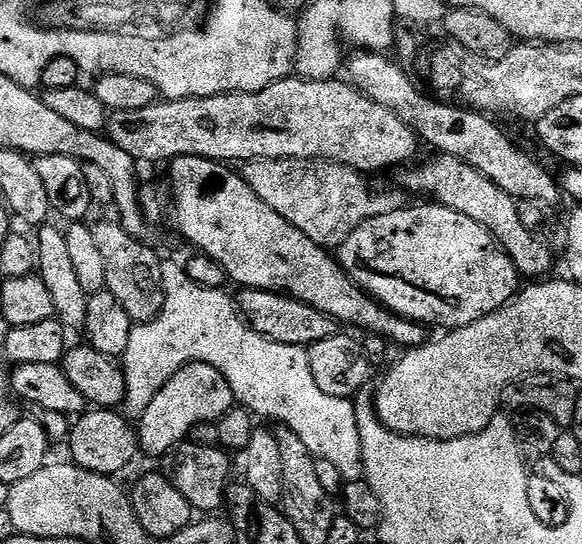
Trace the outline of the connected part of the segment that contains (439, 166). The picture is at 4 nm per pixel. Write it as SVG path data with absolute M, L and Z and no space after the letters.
M435 153L432 156L432 159L425 160L420 167L408 166L402 172L404 173L402 186L408 192L411 190L415 195L423 195L419 197L426 197L428 200L440 203L442 207L448 207L457 213L465 213L465 217L477 221L477 225L485 225L485 229L493 233L493 237L515 263L515 268L519 270L524 280L539 281L550 276L547 274L550 273L556 256L549 244L543 242L529 229L525 229L517 200L509 193L505 193L505 189L493 185L489 177L485 177L465 161L455 159L452 155Z

